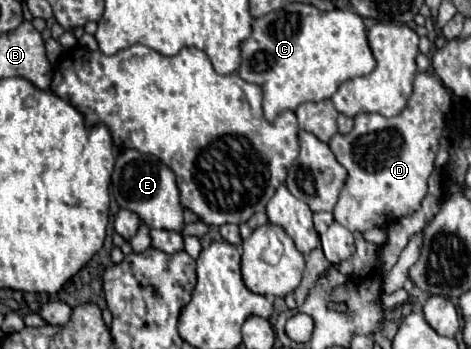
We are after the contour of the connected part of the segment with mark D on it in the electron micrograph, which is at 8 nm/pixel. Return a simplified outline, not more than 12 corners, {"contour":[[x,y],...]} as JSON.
{"contour":[[418,74],[398,116],[328,142],[350,232],[414,214],[452,94]]}

